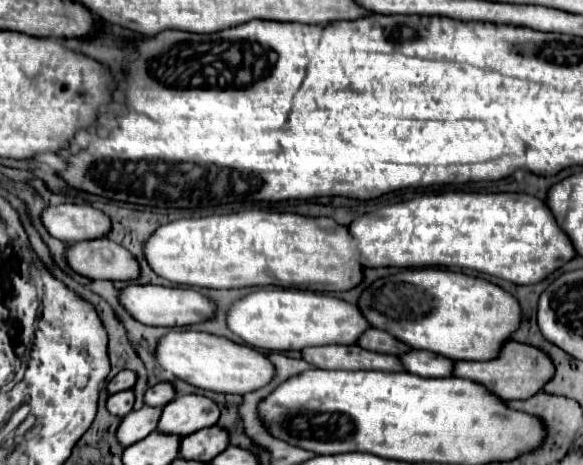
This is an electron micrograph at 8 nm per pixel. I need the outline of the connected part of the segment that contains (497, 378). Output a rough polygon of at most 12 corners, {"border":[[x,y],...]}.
{"border":[[507,340],[497,358],[453,362],[453,376],[501,400],[525,400],[553,374],[533,346]]}

